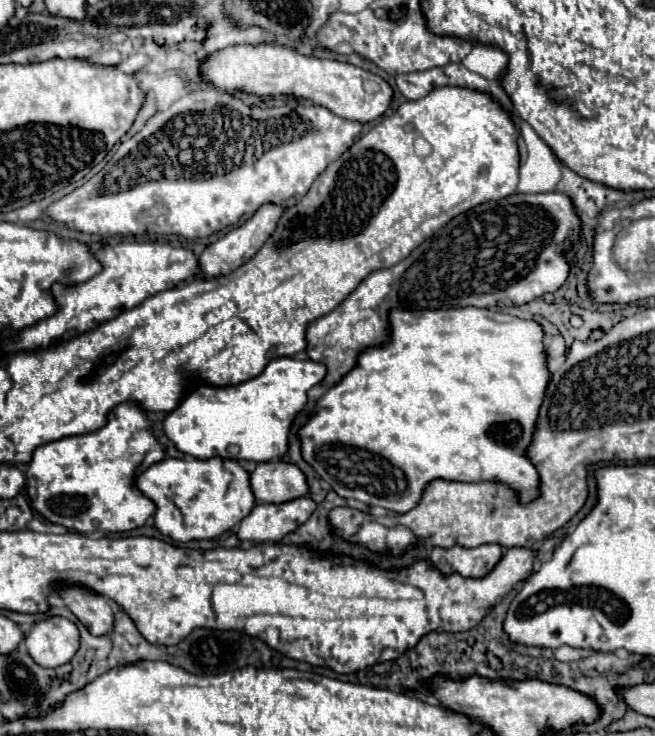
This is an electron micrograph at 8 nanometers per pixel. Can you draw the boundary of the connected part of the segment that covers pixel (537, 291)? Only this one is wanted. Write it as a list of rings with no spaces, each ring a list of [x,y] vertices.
[[[513,193],[499,201],[487,201],[471,211],[457,215],[431,239],[421,243],[413,253],[389,269],[373,271],[361,285],[331,313],[313,321],[307,329],[309,359],[327,367],[323,385],[339,383],[351,369],[357,367],[357,357],[367,347],[379,347],[389,341],[389,311],[391,309],[449,309],[449,307],[485,307],[499,305],[519,307],[545,293],[557,291],[569,277],[567,253],[581,235],[581,219],[577,207],[565,193]]]

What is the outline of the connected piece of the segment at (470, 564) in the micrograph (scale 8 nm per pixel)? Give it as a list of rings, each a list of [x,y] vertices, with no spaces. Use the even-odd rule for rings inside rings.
[[[459,545],[451,549],[435,547],[429,556],[430,560],[438,554],[451,567],[451,571],[457,571],[463,577],[483,577],[501,559],[501,545],[481,545],[473,549],[459,547]],[[489,555],[491,555],[491,569],[489,569]]]

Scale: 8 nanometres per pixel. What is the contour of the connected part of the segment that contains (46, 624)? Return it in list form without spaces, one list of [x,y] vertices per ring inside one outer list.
[[[49,617],[35,623],[25,637],[29,655],[47,669],[55,669],[73,659],[79,649],[79,629],[63,617]]]

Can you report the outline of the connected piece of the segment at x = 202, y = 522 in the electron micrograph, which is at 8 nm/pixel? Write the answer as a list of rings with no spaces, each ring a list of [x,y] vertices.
[[[165,459],[137,477],[139,491],[155,501],[155,527],[175,541],[215,539],[233,531],[255,507],[249,473],[233,459]]]

